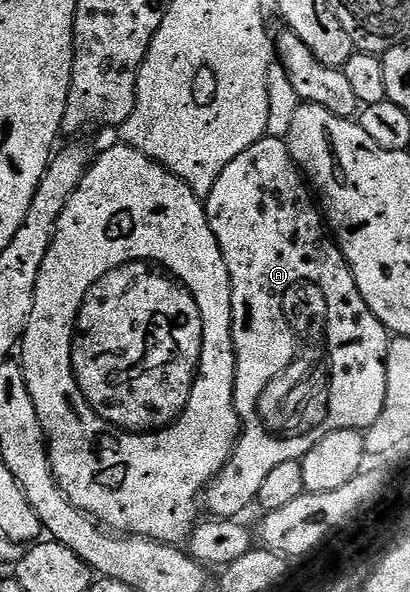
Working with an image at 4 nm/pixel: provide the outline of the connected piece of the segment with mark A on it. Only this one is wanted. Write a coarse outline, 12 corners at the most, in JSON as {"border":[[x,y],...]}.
{"border":[[285,141],[204,199],[232,284],[214,518],[384,408],[392,335]]}

